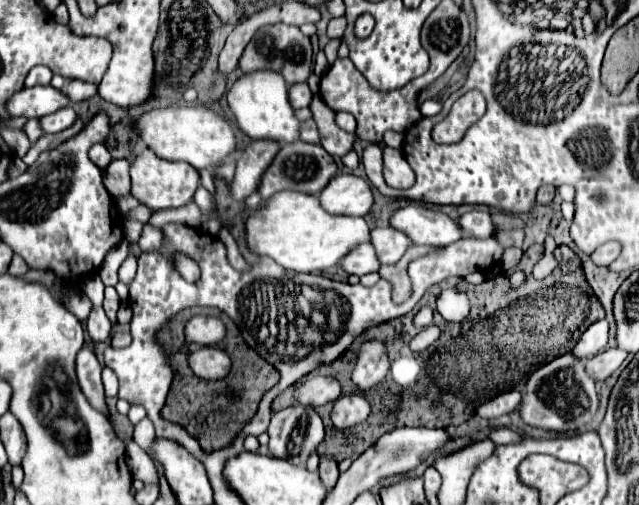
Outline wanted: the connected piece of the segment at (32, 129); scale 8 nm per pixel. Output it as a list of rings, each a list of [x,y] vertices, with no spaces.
[[[35,118],[25,122],[23,132],[25,132],[25,134],[27,134],[27,138],[31,140],[31,144],[33,144],[33,142],[37,142],[37,138],[43,134],[43,130],[41,130],[41,126],[39,126],[39,120],[35,120]]]

